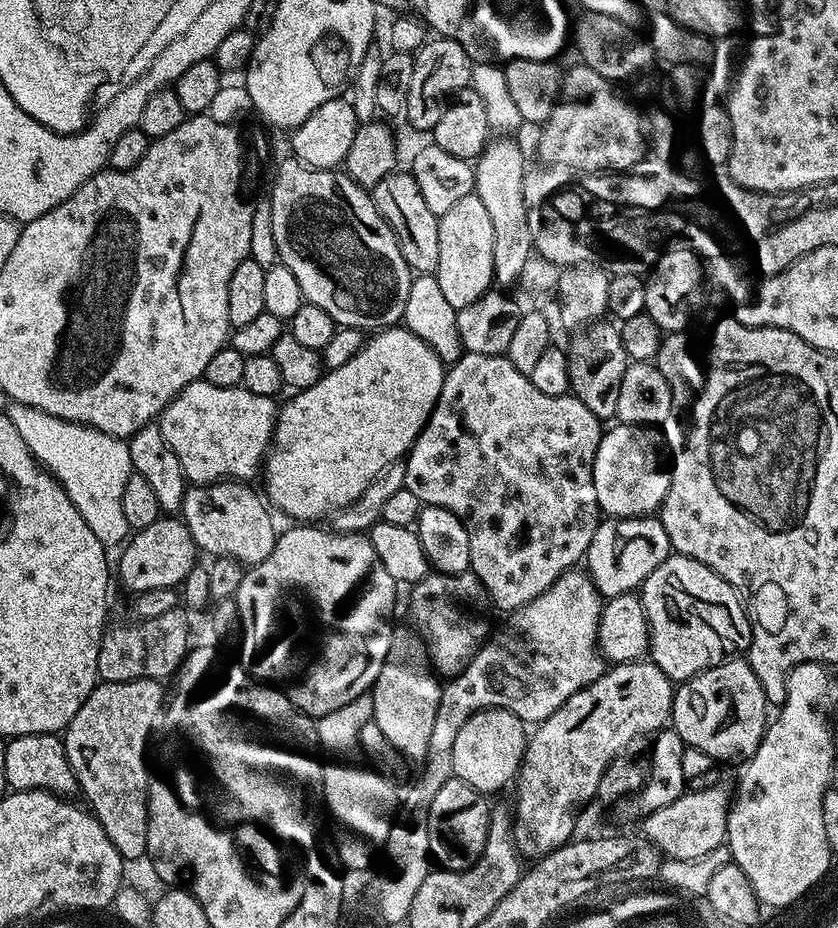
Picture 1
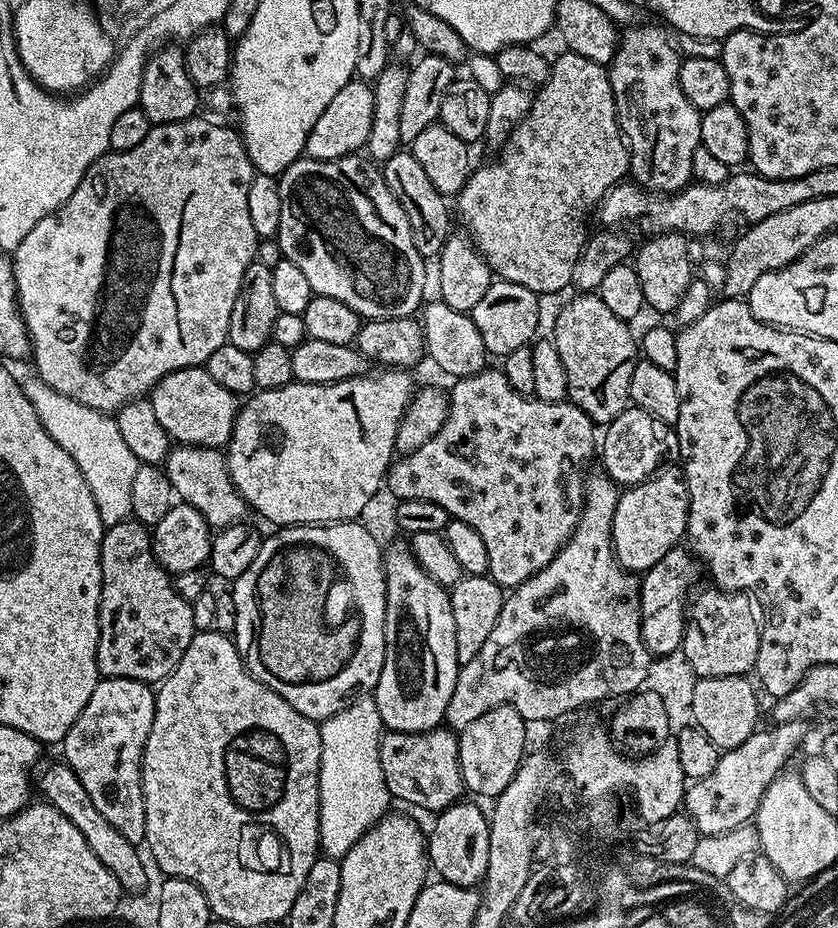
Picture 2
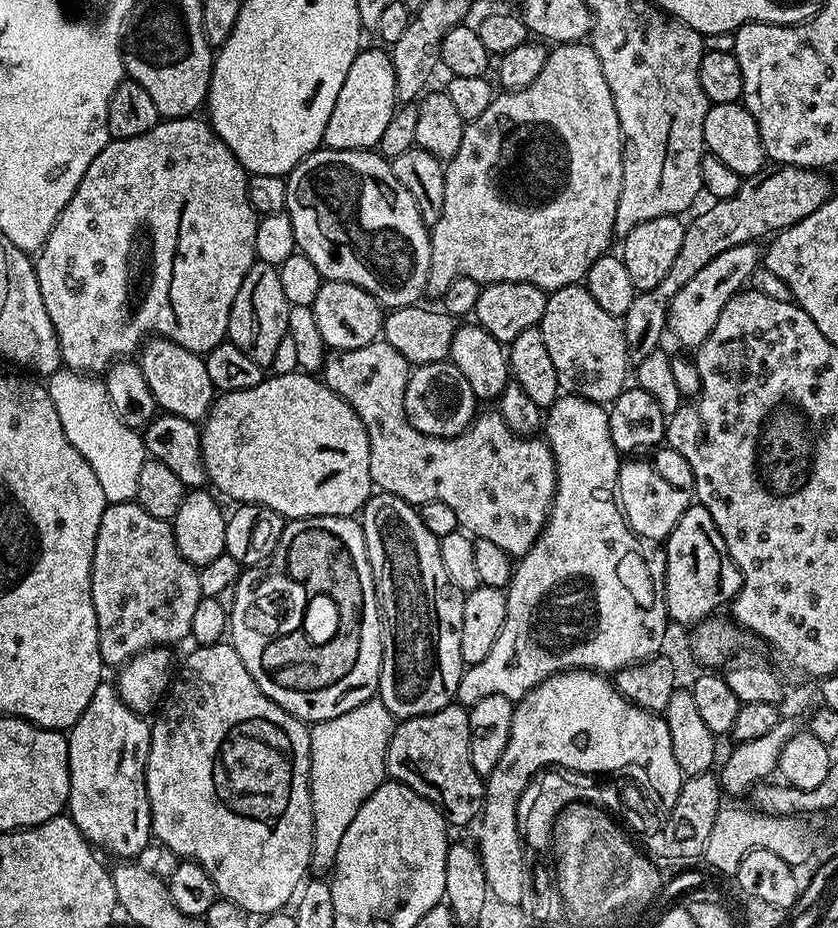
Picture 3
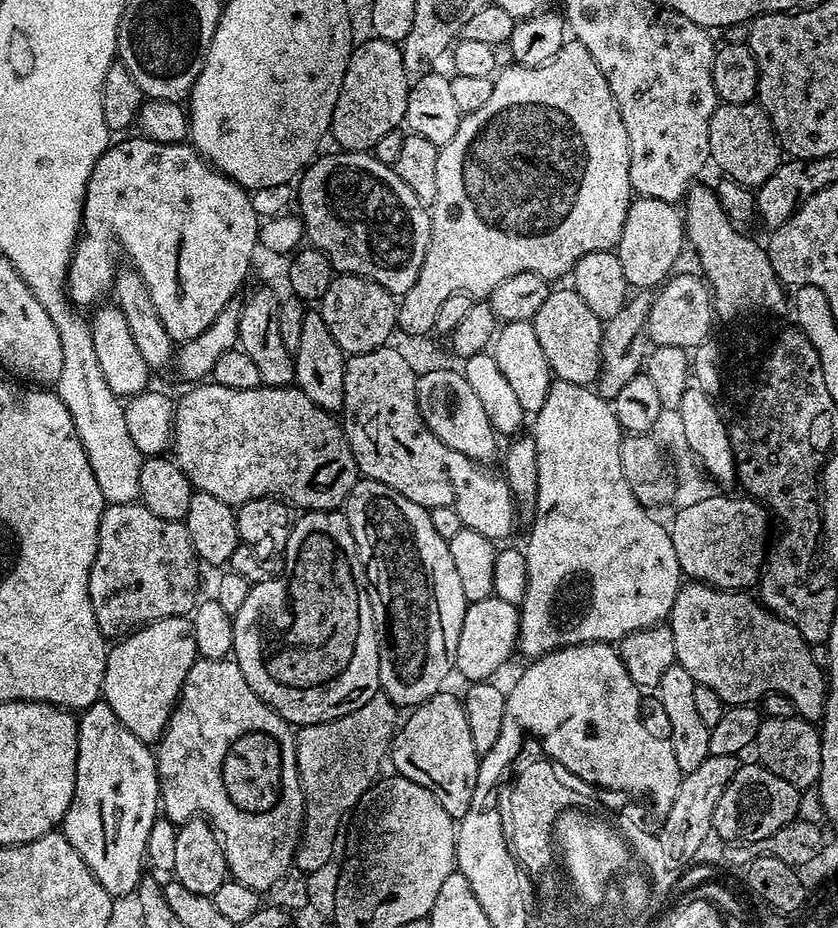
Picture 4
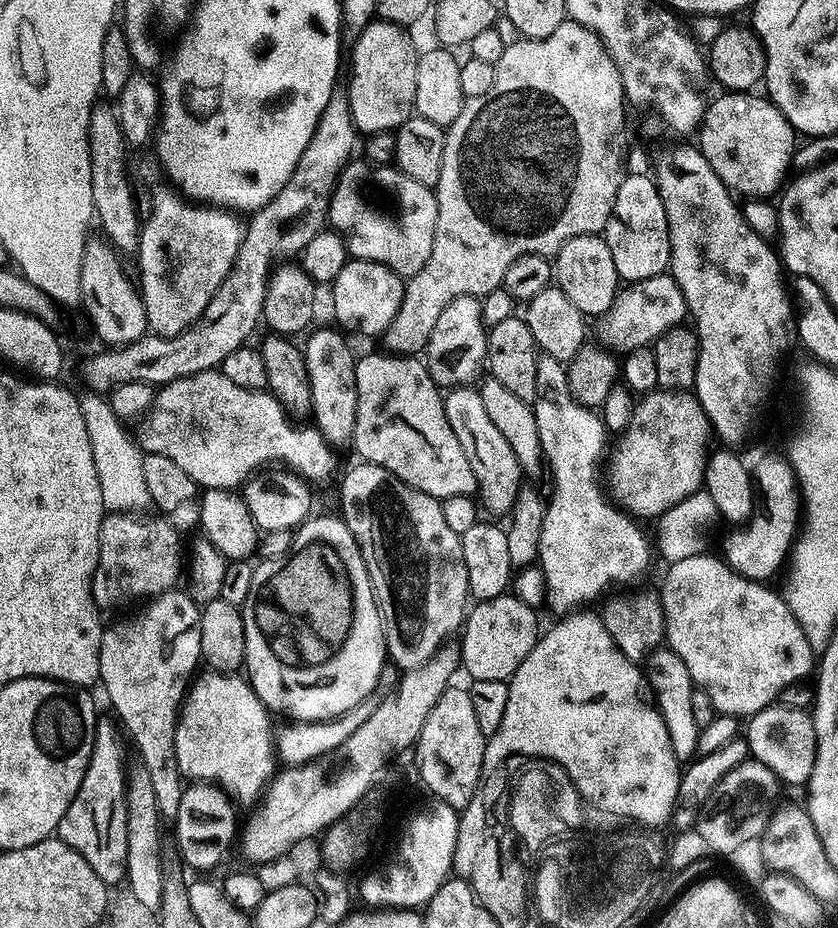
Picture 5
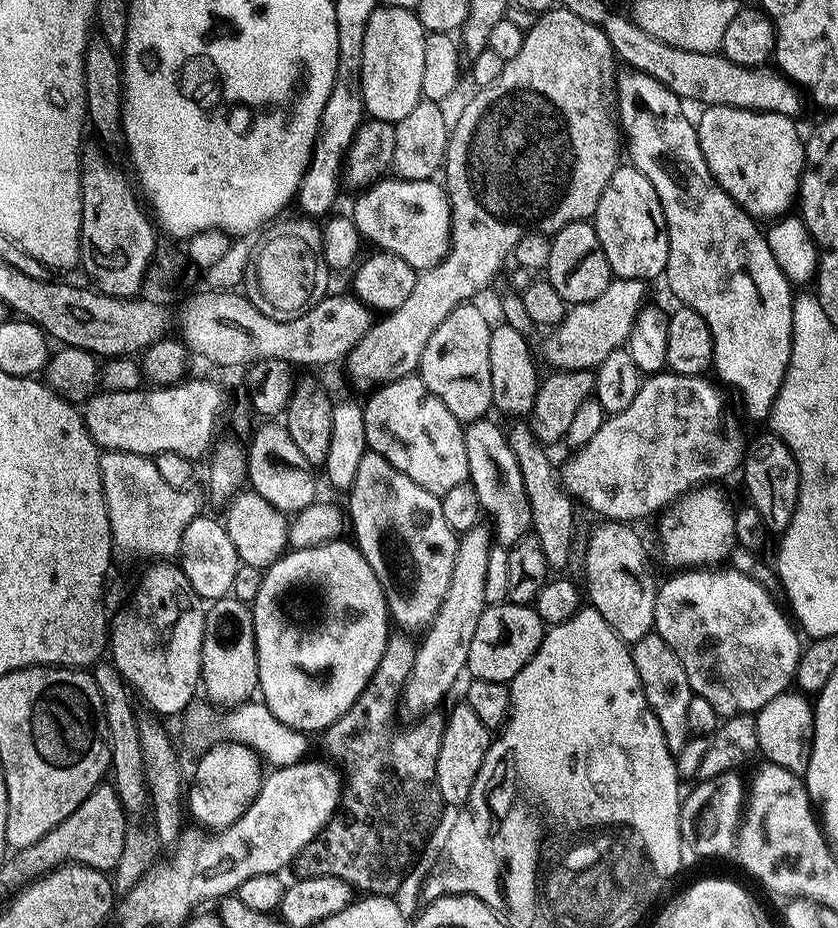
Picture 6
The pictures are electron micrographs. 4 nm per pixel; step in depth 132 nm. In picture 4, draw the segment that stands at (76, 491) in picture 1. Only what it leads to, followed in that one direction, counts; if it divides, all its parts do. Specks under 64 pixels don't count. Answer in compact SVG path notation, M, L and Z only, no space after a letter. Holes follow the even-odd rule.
M67 330L61 331L62 354L64 365L58 381L58 391L64 395L64 401L74 410L74 418L78 418L78 426L82 430L82 438L86 446L86 454L90 458L90 466L94 478L102 480L100 496L105 505L122 504L122 498L126 498L126 504L134 504L139 501L138 494L138 466L142 455L138 450L137 441L130 439L124 432L118 408L114 403L114 397L108 391L96 367L96 360L92 345L82 335L75 336Z

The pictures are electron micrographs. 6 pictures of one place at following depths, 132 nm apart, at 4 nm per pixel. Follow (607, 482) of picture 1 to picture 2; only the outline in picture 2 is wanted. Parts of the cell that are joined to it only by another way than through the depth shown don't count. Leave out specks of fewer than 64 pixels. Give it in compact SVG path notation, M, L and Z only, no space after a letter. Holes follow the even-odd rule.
M629 406L603 429L598 460L600 456L601 462L604 463L604 475L609 476L616 485L631 486L656 475L665 463L663 460L676 451L676 430L673 425L663 424L662 421L646 414L646 410Z

